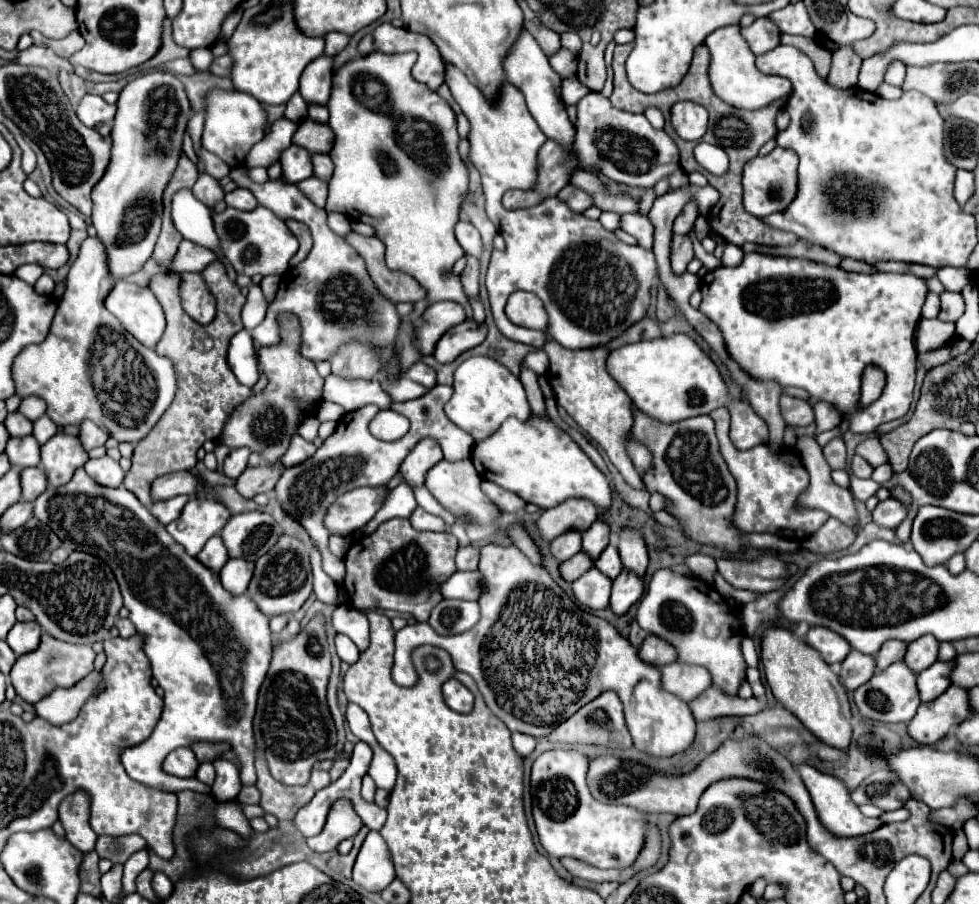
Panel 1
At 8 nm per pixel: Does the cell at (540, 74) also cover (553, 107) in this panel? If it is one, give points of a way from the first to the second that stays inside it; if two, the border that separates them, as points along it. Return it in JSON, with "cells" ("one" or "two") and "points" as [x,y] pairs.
{"cells":"one","points":[[540,93]]}

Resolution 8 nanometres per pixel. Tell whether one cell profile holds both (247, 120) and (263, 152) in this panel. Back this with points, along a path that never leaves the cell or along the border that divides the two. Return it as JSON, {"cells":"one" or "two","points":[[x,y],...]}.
{"cells":"two","points":[[245,165],[247,154],[249,154],[251,148],[253,148],[255,144],[258,144],[265,137],[267,130]]}

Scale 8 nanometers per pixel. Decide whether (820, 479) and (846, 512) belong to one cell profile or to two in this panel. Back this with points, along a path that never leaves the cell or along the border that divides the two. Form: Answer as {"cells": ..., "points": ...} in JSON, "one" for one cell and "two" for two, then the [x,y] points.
{"cells":"one","points":[[833,497]]}

